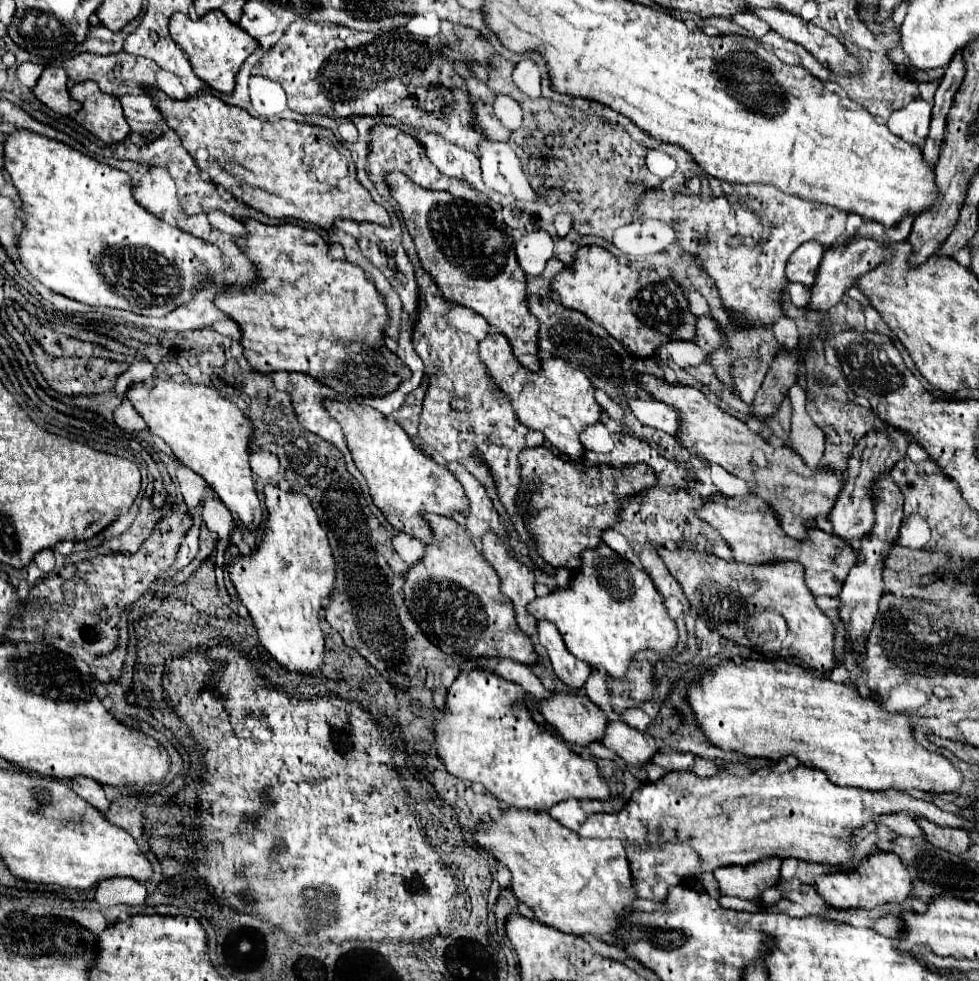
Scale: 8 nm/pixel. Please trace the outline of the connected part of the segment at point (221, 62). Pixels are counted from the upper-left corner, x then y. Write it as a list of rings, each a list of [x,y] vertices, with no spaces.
[[[211,10],[209,14],[205,14],[197,20],[191,20],[189,16],[177,12],[171,16],[169,32],[171,32],[171,38],[179,44],[179,48],[189,56],[193,72],[203,82],[207,82],[213,90],[223,92],[223,94],[233,92],[235,76],[237,76],[241,64],[247,60],[249,54],[253,54],[259,48],[259,42],[255,38],[251,38],[237,24],[229,22],[225,18],[225,14],[219,10]]]

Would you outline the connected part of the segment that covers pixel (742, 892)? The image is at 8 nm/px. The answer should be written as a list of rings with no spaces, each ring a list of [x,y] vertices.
[[[769,858],[767,862],[755,862],[755,866],[731,866],[715,870],[715,878],[725,896],[737,896],[753,900],[771,888],[779,880],[781,858]]]

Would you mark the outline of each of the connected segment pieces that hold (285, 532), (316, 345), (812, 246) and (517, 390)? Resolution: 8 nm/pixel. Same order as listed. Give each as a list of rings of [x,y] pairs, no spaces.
[[[271,484],[265,486],[263,494],[269,514],[267,526],[263,530],[263,540],[251,554],[239,554],[227,564],[229,578],[237,590],[239,600],[245,604],[253,618],[263,648],[267,648],[283,668],[315,674],[323,664],[323,634],[319,628],[319,610],[327,604],[335,586],[335,558],[331,556],[327,536],[319,526],[319,518],[305,494],[293,490],[283,492],[281,488]]]
[[[241,220],[241,224],[245,226],[245,236],[237,238],[237,246],[247,254],[247,258],[257,266],[257,282],[253,286],[245,286],[245,288],[239,288],[239,286],[229,286],[225,288],[221,294],[215,296],[215,306],[225,312],[231,320],[235,320],[241,328],[241,346],[243,346],[243,356],[247,358],[247,362],[251,364],[251,368],[255,372],[261,372],[261,374],[273,374],[273,372],[279,372],[279,370],[285,370],[285,372],[301,372],[301,374],[307,374],[315,380],[319,380],[321,384],[325,384],[327,388],[331,388],[337,396],[345,398],[345,400],[355,400],[355,398],[367,398],[367,396],[385,396],[389,392],[393,392],[403,380],[409,378],[409,368],[393,354],[389,352],[385,346],[383,346],[383,328],[387,326],[387,308],[385,308],[385,302],[383,298],[377,294],[375,286],[371,280],[367,280],[363,276],[363,270],[347,260],[337,260],[329,254],[329,244],[313,230],[305,230],[305,228],[299,228],[295,224],[279,224],[279,226],[267,226],[267,224],[261,224],[257,220]]]
[[[805,242],[803,246],[799,246],[795,254],[791,254],[791,258],[787,260],[787,280],[811,286],[815,282],[815,272],[819,268],[823,252],[825,248],[817,242]]]
[[[499,332],[489,334],[479,342],[479,358],[485,364],[493,384],[509,398],[519,422],[531,430],[539,430],[553,448],[557,448],[569,460],[579,462],[583,456],[579,434],[585,426],[597,424],[601,416],[601,406],[595,402],[593,384],[589,378],[561,358],[551,356],[541,360],[541,368],[537,372],[523,368],[515,360],[505,336]]]

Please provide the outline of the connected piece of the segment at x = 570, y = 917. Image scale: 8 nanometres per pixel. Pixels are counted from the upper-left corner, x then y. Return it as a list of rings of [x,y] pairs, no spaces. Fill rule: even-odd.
[[[509,808],[501,812],[497,820],[481,822],[473,840],[479,848],[489,852],[497,862],[509,868],[511,872],[511,890],[519,902],[525,902],[539,918],[539,922],[553,926],[567,934],[593,934],[595,938],[605,938],[617,928],[617,916],[635,900],[635,890],[631,882],[631,870],[623,846],[619,840],[591,840],[583,838],[577,832],[567,830],[555,822],[547,810],[517,810]]]

